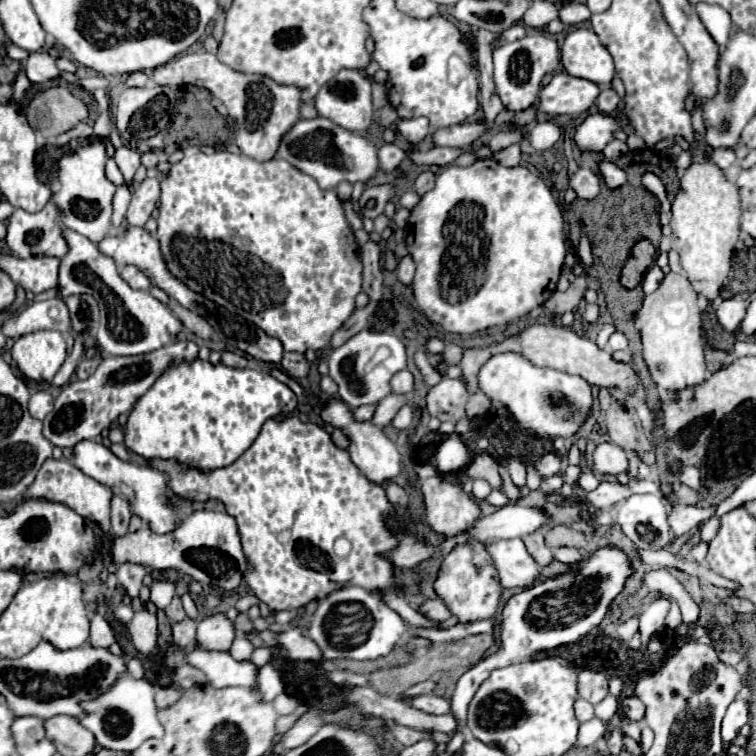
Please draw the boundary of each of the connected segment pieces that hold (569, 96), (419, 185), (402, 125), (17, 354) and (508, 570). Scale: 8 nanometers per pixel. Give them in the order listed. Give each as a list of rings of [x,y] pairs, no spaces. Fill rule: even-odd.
[[[559,73],[539,93],[539,111],[547,115],[585,113],[599,97],[601,87],[589,79],[579,79],[569,73]]]
[[[423,171],[423,173],[417,177],[417,181],[415,181],[415,191],[417,191],[419,195],[425,195],[429,189],[433,189],[433,185],[435,185],[435,173]]]
[[[415,117],[415,119],[397,119],[397,131],[409,141],[409,143],[419,143],[423,137],[429,133],[429,121],[425,117]]]
[[[35,331],[15,341],[11,357],[27,379],[51,383],[67,357],[67,345],[59,331]]]
[[[521,539],[491,541],[487,543],[489,563],[497,569],[497,581],[501,587],[527,587],[535,581],[539,567],[529,555]]]

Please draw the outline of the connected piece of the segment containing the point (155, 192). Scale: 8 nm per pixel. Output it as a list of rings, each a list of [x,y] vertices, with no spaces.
[[[145,179],[141,185],[135,187],[129,211],[125,215],[127,223],[133,227],[143,227],[151,213],[155,211],[155,203],[159,199],[159,179]]]

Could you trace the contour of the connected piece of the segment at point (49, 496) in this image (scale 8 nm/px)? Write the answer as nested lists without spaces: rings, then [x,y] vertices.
[[[47,459],[43,463],[43,467],[39,469],[33,485],[29,485],[29,489],[23,493],[21,499],[45,499],[45,501],[55,501],[55,503],[67,505],[69,509],[73,509],[83,519],[97,523],[101,527],[101,531],[109,531],[111,529],[111,523],[109,523],[111,493],[113,491],[109,487],[101,487],[101,483],[87,477],[83,471],[75,469],[71,461],[67,461],[67,459],[59,459],[59,461]]]

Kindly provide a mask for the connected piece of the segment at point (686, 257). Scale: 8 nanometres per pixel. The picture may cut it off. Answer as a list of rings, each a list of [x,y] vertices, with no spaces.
[[[697,161],[681,177],[681,191],[677,193],[671,211],[673,247],[681,257],[681,267],[687,271],[693,289],[713,303],[721,295],[725,281],[729,281],[733,271],[731,261],[739,243],[741,201],[737,187],[729,183],[723,171],[711,161]]]

